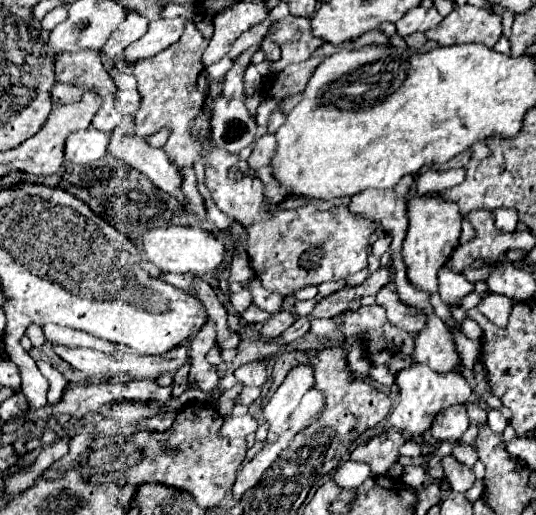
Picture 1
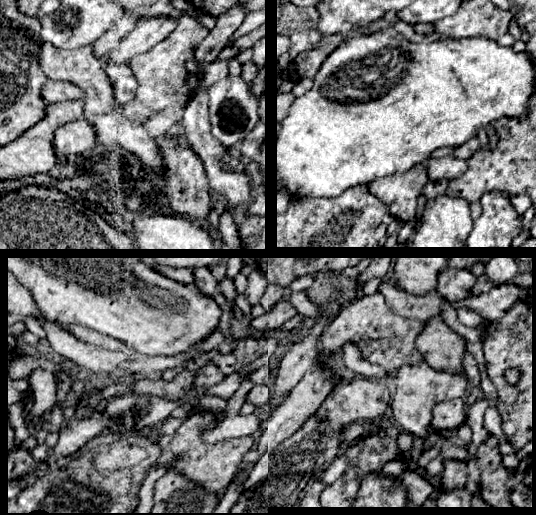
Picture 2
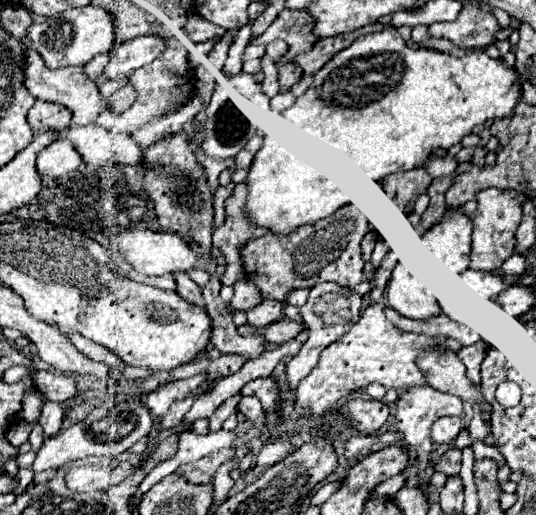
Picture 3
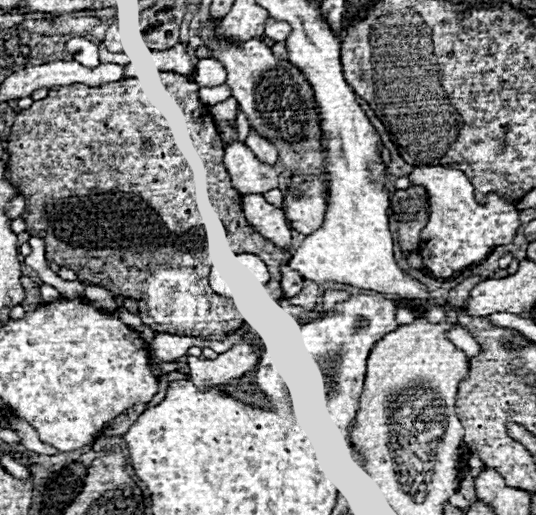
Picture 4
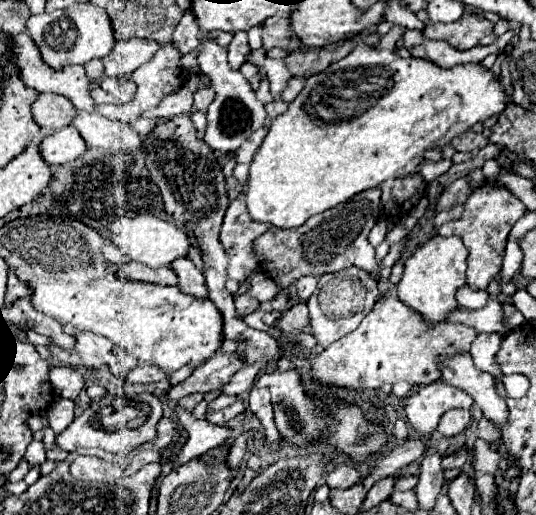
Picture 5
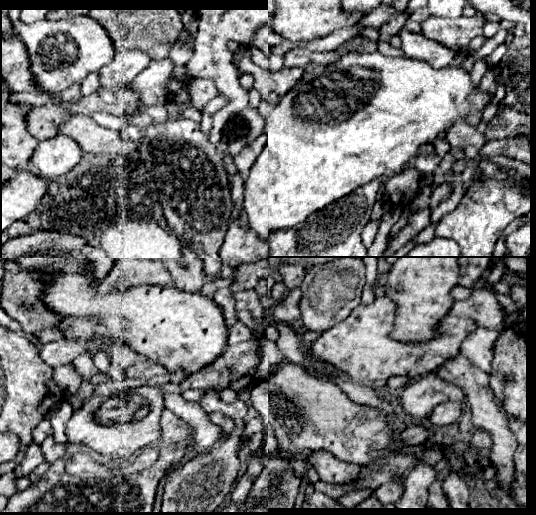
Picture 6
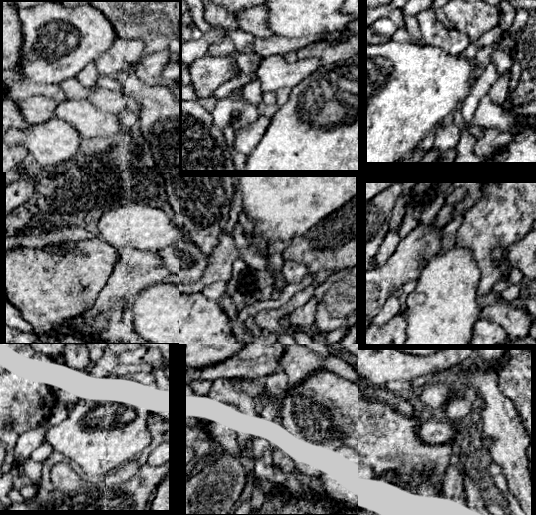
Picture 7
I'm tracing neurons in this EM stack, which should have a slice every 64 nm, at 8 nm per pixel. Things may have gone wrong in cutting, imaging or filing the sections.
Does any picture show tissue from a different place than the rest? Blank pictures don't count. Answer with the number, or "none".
4

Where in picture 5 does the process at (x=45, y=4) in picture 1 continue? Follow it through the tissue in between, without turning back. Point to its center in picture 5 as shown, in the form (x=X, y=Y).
(x=10, y=15)

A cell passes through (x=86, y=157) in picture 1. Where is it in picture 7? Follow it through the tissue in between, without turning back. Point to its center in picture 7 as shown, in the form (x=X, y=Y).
(x=55, y=143)

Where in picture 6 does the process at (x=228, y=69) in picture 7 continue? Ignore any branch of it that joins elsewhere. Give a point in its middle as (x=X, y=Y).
(x=203, y=91)

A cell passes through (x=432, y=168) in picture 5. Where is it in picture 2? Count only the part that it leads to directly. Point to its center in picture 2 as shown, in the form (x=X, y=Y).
(x=450, y=168)

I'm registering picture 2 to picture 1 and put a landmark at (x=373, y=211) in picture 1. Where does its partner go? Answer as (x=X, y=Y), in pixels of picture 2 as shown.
(x=382, y=200)

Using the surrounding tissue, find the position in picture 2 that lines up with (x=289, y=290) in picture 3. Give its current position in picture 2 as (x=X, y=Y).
(x=292, y=273)

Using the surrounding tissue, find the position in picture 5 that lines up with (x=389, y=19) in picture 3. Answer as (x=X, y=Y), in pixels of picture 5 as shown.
(x=380, y=28)

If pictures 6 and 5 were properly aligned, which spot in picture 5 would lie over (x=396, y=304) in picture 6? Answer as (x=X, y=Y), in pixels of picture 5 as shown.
(x=406, y=311)

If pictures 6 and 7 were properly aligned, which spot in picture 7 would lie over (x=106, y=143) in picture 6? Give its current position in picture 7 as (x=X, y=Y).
(x=109, y=130)

